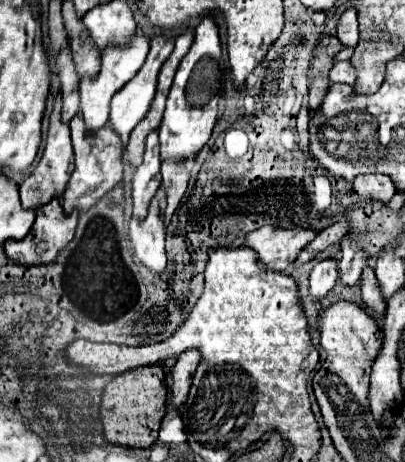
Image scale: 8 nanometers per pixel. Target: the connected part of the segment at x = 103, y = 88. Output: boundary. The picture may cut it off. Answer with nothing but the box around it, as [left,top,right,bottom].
[80,29,150,133]

